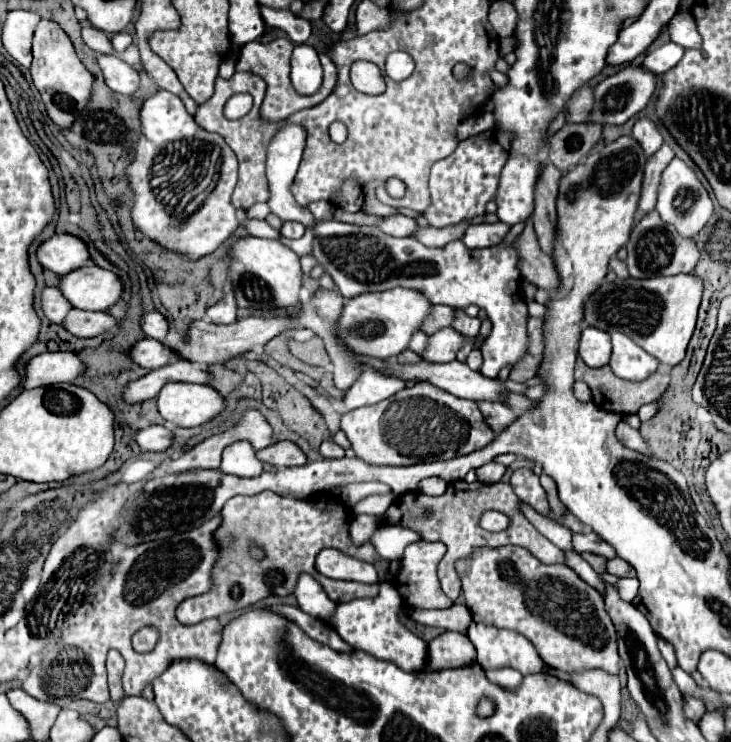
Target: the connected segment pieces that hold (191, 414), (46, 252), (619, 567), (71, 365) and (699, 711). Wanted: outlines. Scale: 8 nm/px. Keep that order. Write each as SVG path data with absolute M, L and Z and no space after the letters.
M171 381L157 395L161 417L177 427L197 427L219 415L223 407L223 397L209 385Z
M53 235L39 245L37 261L43 269L65 275L65 271L73 271L75 267L89 263L89 251L75 235Z
M613 557L607 561L607 573L615 575L615 577L635 577L635 569L619 557Z
M41 353L31 357L25 363L23 387L47 387L55 383L75 383L75 379L83 373L83 363L77 353Z
M683 695L683 713L689 721L693 721L695 725L699 725L699 721L703 719L703 715L709 711L709 705L697 697L691 695Z

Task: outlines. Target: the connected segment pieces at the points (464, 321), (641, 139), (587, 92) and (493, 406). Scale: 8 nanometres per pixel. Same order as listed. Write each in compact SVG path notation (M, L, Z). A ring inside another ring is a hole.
M455 309L455 319L451 327L481 327L481 319L473 319L463 313L463 309Z
M643 117L643 119L639 119L635 123L635 127L633 127L633 139L641 145L641 149L643 149L643 153L645 153L647 159L653 153L657 153L659 147L661 147L661 143L663 143L663 139L661 139L655 123L651 119L647 119L647 117Z
M583 85L565 105L567 111L567 123L583 123L587 119L587 113L593 107L593 87Z
M479 401L477 405L479 405L479 411L483 413L487 425L489 425L495 433L503 431L503 427L511 425L511 423L517 419L517 415L515 415L505 403L497 403L497 401Z

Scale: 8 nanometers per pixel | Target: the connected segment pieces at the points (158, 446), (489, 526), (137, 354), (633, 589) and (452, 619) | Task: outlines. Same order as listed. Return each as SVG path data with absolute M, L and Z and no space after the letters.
M149 425L135 433L135 443L141 451L165 451L171 445L171 431L161 425Z
M485 511L481 515L481 521L479 525L485 529L485 531L491 531L491 533L499 533L499 531L505 531L509 525L511 525L511 519L501 513L501 511Z
M139 339L129 349L129 359L143 369L159 369L167 365L171 357L175 357L171 355L171 349L161 341L153 341L153 339Z
M619 579L615 583L615 587L619 589L619 597L623 597L623 601L633 601L635 595L637 595L637 587L639 587L639 581L637 579Z
M453 605L449 609L443 610L424 610L413 609L409 610L409 617L417 623L429 625L429 627L441 627L447 631L457 631L463 633L467 631L471 619L471 613L467 611L465 605Z

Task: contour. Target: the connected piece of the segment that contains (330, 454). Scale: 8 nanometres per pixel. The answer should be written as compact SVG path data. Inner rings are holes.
M333 439L323 441L321 447L319 447L319 451L321 451L321 455L327 457L327 459L341 459L341 457L345 457L345 451L343 451Z

